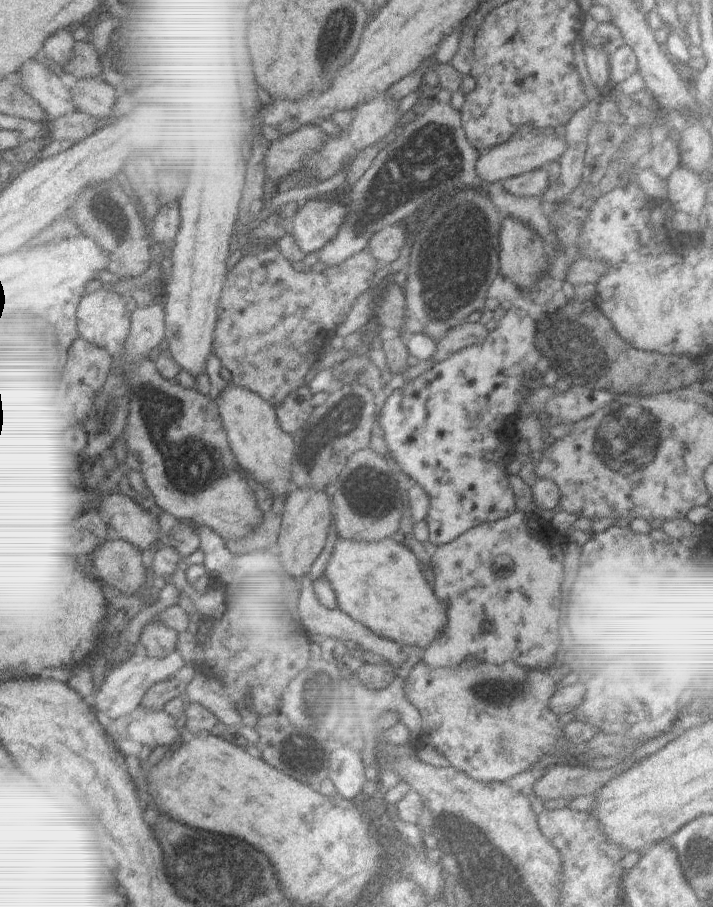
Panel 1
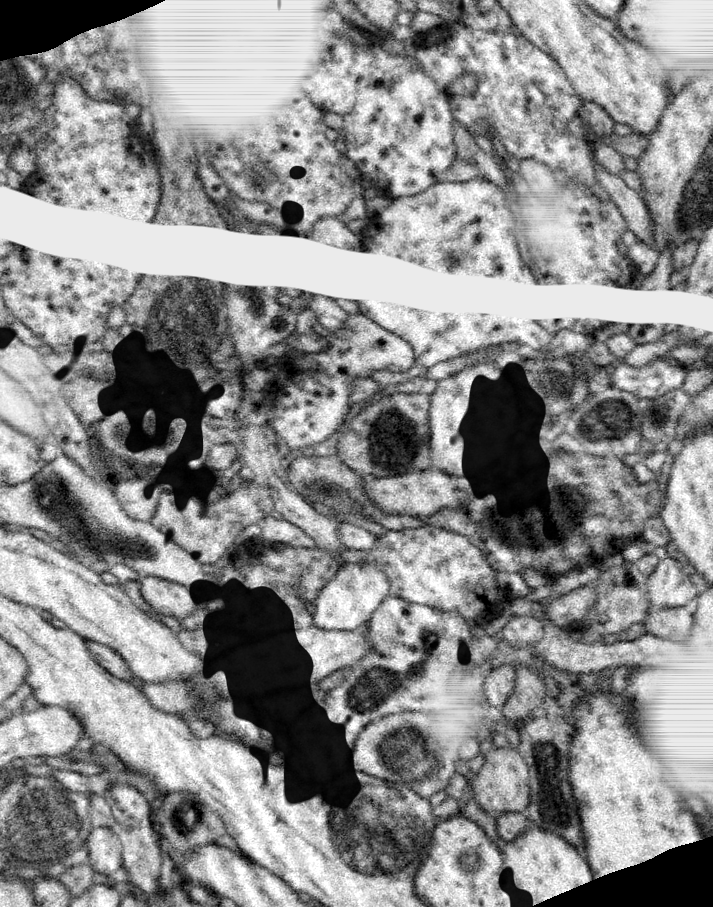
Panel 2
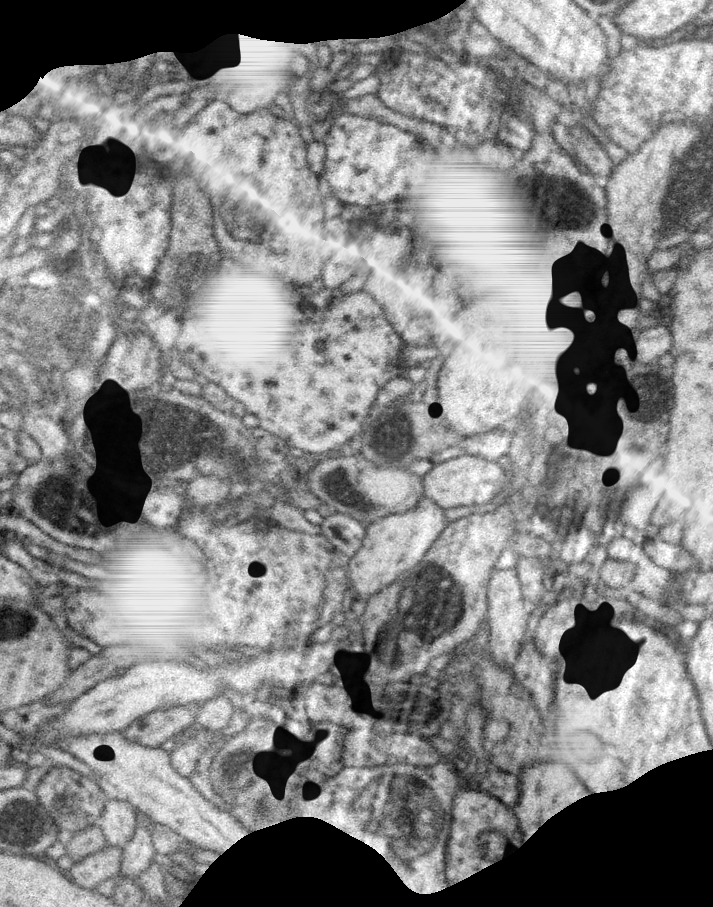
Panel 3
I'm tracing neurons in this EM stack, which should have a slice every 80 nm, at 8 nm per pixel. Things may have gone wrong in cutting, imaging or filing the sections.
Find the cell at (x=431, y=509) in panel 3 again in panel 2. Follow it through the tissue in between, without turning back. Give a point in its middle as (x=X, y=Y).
(x=348, y=601)

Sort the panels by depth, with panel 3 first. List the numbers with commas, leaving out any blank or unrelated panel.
3, 1, 2

